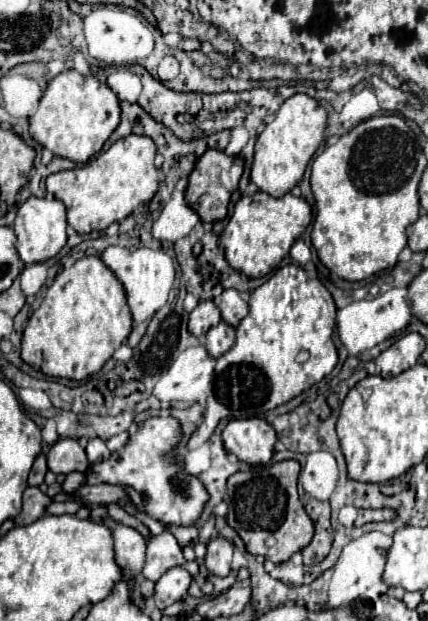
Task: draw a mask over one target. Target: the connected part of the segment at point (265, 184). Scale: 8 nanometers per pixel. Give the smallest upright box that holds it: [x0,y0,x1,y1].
[251,94,327,198]

